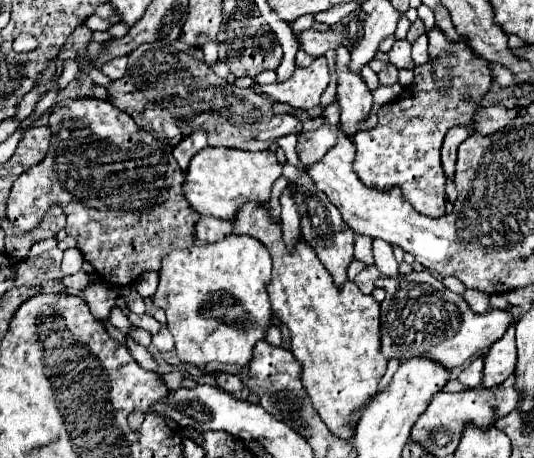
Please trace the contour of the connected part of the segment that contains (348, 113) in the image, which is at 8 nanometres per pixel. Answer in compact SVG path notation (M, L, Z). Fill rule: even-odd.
M342 46L336 50L336 76L338 76L338 102L342 106L342 132L352 138L360 132L360 122L366 120L372 112L372 94L366 88L360 74L350 74L346 70L348 48Z

